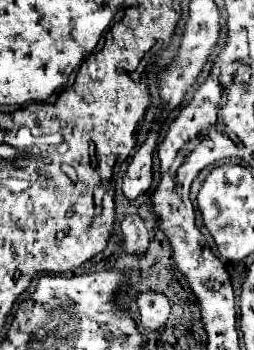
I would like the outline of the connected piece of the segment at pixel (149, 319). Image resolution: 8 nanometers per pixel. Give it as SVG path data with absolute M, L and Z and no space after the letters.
M143 291L137 295L139 320L145 329L159 329L169 317L169 301L165 295L155 291Z

